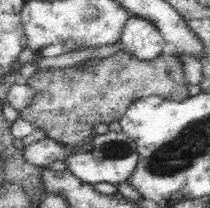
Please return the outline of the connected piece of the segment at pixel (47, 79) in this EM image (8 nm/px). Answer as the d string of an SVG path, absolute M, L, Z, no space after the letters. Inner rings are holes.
M169 48L148 60L135 58L121 49L106 58L98 58L88 66L80 62L73 67L36 69L25 83L34 89L33 103L20 112L20 117L43 129L47 137L77 149L93 138L93 129L99 123L118 122L125 109L137 98L159 96L161 99L183 101L190 96L183 60Z

